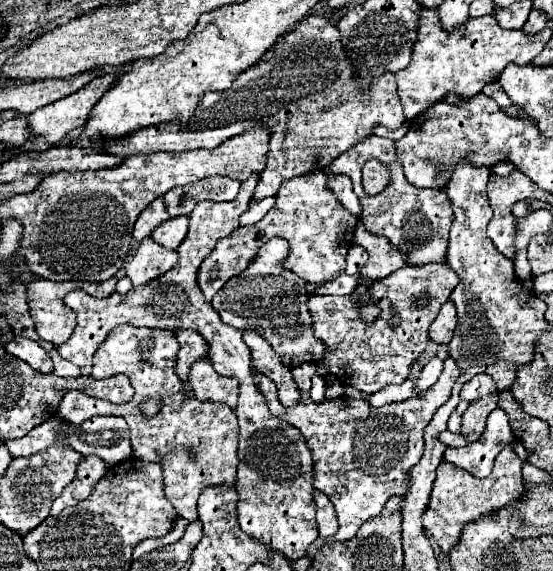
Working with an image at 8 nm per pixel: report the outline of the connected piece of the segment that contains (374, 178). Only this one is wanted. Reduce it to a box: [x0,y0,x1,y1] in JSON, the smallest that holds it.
[362,159,390,195]

